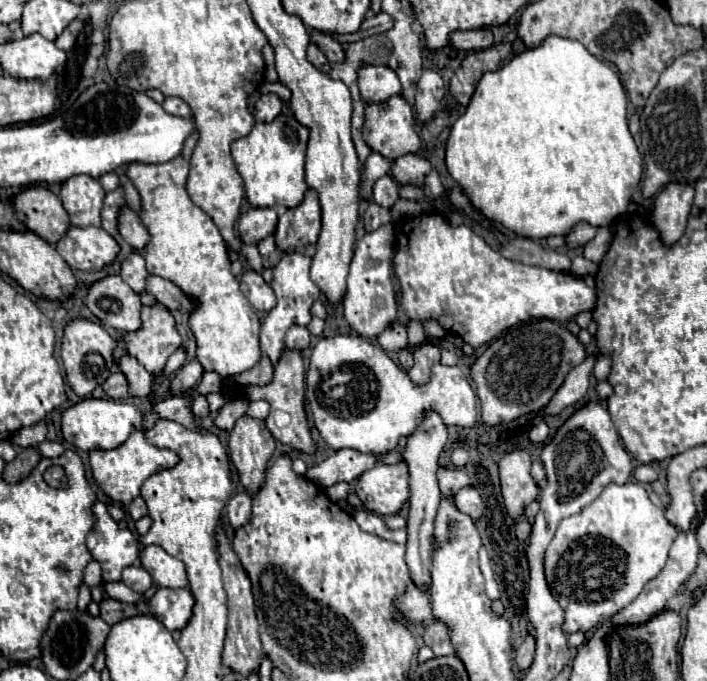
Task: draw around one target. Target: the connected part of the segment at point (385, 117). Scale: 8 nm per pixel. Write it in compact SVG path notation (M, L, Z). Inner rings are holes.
M392 96L386 102L368 102L364 110L364 126L362 126L362 136L364 142L378 154L382 154L388 160L394 160L398 156L416 152L420 148L420 138L414 130L414 116L412 116L412 106L404 96Z

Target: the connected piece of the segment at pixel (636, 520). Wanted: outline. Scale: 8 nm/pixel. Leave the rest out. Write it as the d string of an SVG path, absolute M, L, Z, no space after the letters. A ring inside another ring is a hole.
M640 482L608 484L602 494L582 512L564 518L544 556L544 574L548 588L564 610L562 630L566 634L586 632L626 608L642 592L644 584L664 568L674 538L676 528L666 520L664 510L650 502L648 492Z

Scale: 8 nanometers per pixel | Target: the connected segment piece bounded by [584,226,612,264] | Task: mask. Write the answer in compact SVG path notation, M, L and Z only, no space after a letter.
M602 226L596 232L596 236L584 246L584 258L588 258L588 260L598 264L602 260L602 256L606 254L606 248L610 246L610 236L612 236L610 226Z

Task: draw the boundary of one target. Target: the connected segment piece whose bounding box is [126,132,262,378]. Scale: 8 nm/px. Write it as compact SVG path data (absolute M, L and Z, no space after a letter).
M198 132L186 138L182 152L174 160L166 164L130 164L126 174L140 194L142 204L138 216L150 234L150 242L140 250L146 260L146 270L148 274L174 282L198 304L188 318L198 344L198 360L206 372L218 372L228 378L250 370L260 360L260 318L240 292L238 278L230 272L228 248L216 224L186 192L188 164L196 142Z

